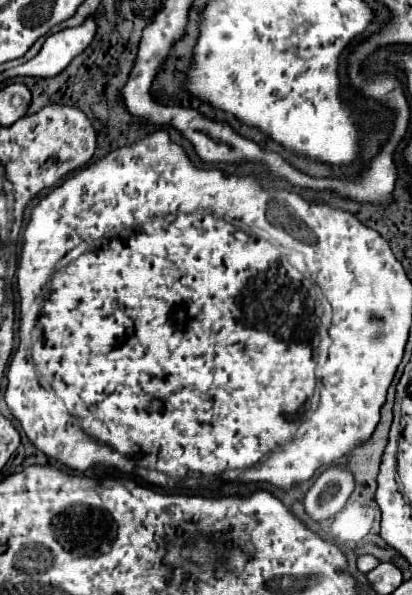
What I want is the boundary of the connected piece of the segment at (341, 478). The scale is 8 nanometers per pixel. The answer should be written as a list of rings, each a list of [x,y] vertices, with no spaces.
[[[331,465],[317,477],[313,487],[305,495],[303,503],[307,515],[313,517],[315,521],[337,515],[343,509],[349,495],[353,493],[353,489],[355,489],[355,479],[349,467]]]

